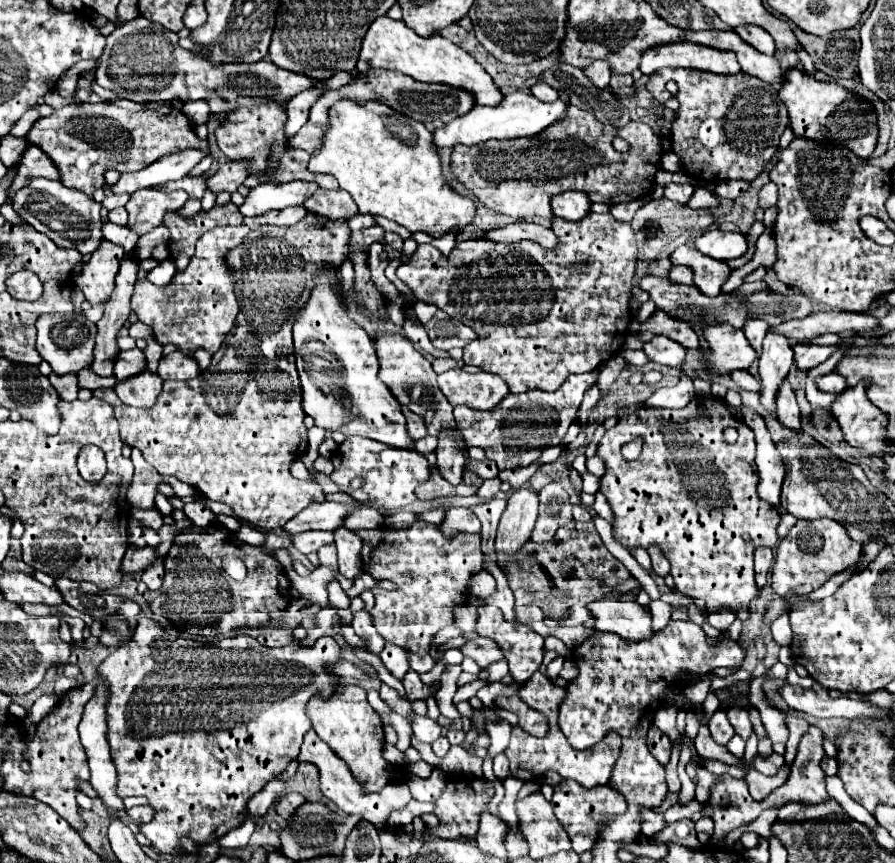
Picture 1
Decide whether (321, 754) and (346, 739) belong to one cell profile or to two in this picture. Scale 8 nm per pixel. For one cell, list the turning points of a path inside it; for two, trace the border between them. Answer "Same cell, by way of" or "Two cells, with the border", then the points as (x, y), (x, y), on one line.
Two cells, with the border (312, 728), (317, 733), (317, 736), (322, 741), (325, 741), (330, 746), (330, 749), (348, 765), (357, 782), (363, 785), (363, 792), (365, 792)

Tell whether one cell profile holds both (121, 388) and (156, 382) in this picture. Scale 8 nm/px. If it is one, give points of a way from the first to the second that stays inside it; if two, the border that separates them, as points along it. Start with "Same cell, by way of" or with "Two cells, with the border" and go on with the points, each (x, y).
Same cell, by way of (125, 387)

